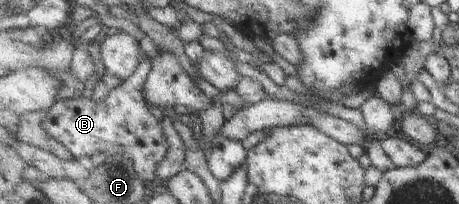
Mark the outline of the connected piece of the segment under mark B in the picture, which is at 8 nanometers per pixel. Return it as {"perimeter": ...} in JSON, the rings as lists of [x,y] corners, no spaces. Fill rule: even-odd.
{"perimeter":[[[142,55],[142,62],[137,71],[119,86],[109,90],[104,100],[93,98],[56,99],[54,105],[38,115],[42,127],[59,142],[62,142],[74,158],[93,156],[103,152],[106,156],[122,154],[133,161],[134,170],[139,178],[155,188],[159,184],[157,164],[167,158],[169,142],[163,134],[161,122],[151,114],[145,104],[142,89],[152,69],[151,58]]]}

